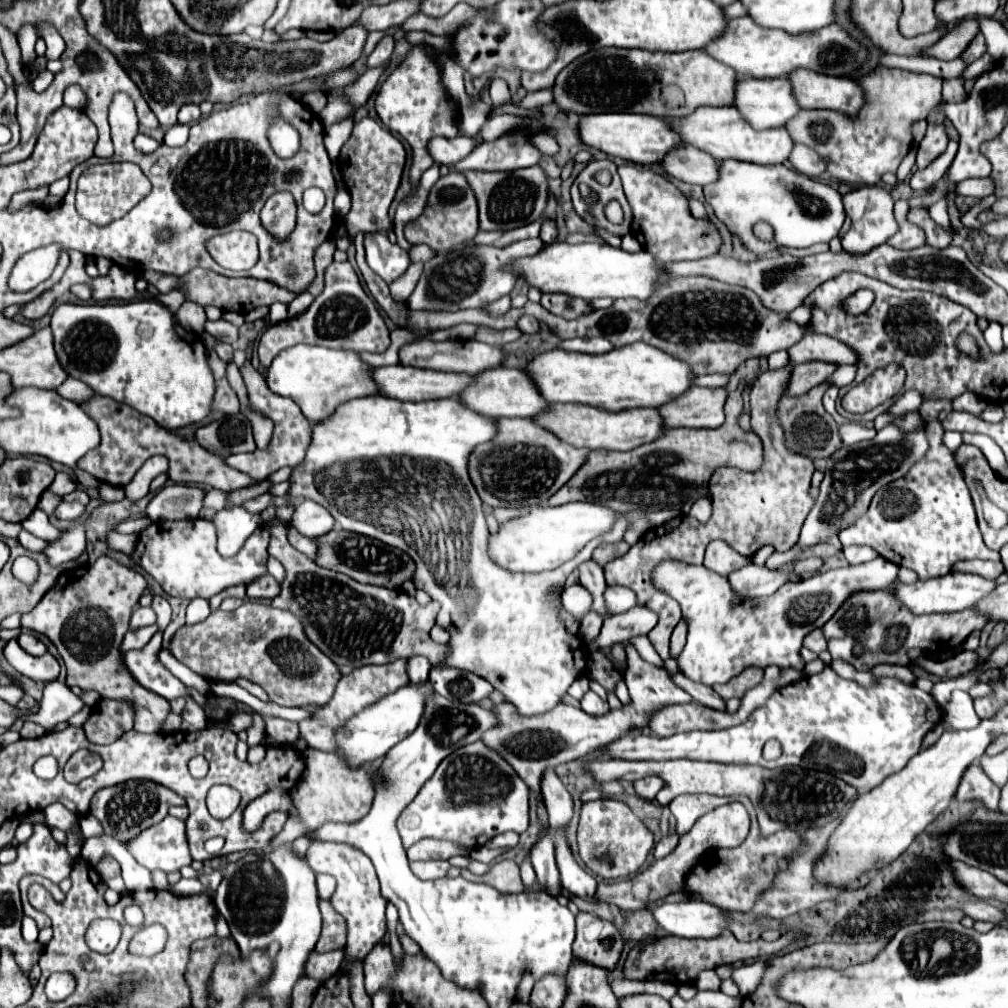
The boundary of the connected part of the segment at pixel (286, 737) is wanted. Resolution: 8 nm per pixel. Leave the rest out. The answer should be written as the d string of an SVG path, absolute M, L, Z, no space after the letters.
M264 719L266 721L266 733L280 745L290 745L298 739L298 723L284 721L284 719Z

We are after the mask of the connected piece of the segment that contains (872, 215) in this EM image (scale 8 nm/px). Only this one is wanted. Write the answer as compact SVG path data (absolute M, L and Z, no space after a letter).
M880 185L860 187L844 195L844 209L850 215L852 225L848 233L842 237L842 249L846 253L870 253L870 249L876 249L876 245L882 245L890 235L894 235L898 231L898 225L894 221L892 207L894 207L892 195Z

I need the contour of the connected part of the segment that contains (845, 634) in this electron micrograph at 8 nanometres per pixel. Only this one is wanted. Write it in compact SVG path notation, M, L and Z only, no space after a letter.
M880 589L858 591L848 597L822 629L832 659L844 659L852 663L858 671L868 671L880 663L910 665L910 649L922 649L926 653L944 651L944 655L954 653L972 631L982 631L988 623L990 617L974 609L956 613L916 615L910 613L910 609L906 609L906 605L902 605L894 597L892 589Z

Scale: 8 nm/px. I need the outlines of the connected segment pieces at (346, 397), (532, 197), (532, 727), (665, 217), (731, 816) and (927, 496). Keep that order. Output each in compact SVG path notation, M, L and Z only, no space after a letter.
M294 345L276 355L266 371L268 389L276 395L290 397L298 403L306 419L316 425L326 421L338 405L366 395L378 395L380 389L372 379L372 365L364 363L356 351Z
M540 165L516 171L466 171L464 177L476 195L482 231L524 227L540 219L548 205L548 177Z
M626 645L626 657L628 657L628 667L624 673L624 681L628 685L632 703L618 709L618 711L608 711L602 717L590 717L582 709L570 707L570 705L558 705L550 713L536 715L536 717L522 717L516 713L512 705L500 703L494 707L494 713L498 717L498 725L482 735L482 741L496 749L512 767L514 771L526 781L526 785L532 791L540 793L540 777L546 767L556 767L558 763L566 763L572 759L578 759L586 753L592 753L596 749L602 749L620 737L624 737L630 731L642 731L650 723L650 715L654 711L664 709L666 705L680 705L680 703L690 703L692 697L678 689L668 673L664 669L658 669L646 661L640 659L640 655L634 651L632 645Z
M624 163L620 165L620 179L626 199L634 213L634 231L642 233L642 247L658 261L694 261L716 255L722 247L722 235L712 219L696 219L688 209L688 199L660 173L647 166Z
M734 801L734 803L722 805L722 807L702 815L694 823L694 827L686 835L680 837L678 847L668 857L664 857L660 861L654 861L646 871L640 871L634 877L628 877L628 879L610 883L610 885L600 883L596 897L598 897L598 901L614 903L620 909L644 909L646 905L650 905L658 899L664 899L670 893L676 893L678 887L682 887L682 883L684 883L686 875L690 873L690 869L698 863L698 859L706 851L722 849L722 847L738 847L744 841L744 837L748 835L748 827L750 827L750 819L748 819L748 813L746 813L742 803Z
M928 422L926 431L930 439L926 457L902 479L882 487L874 495L868 513L838 535L844 547L868 545L884 559L916 571L922 581L950 573L952 565L964 559L1000 559L1000 555L990 551L982 541L968 485L954 453L943 443L941 422Z

